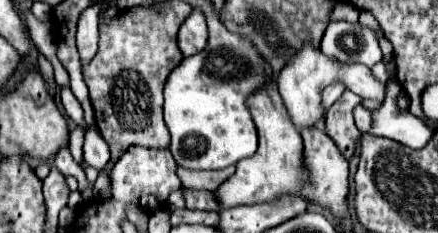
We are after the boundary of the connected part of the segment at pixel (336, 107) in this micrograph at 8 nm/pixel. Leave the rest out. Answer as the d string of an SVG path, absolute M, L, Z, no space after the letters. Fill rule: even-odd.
M345 90L343 96L327 110L325 114L325 130L327 136L331 136L339 148L339 152L351 160L355 156L355 146L361 138L361 132L357 130L353 122L351 110L361 104L361 98L353 94L351 90Z

